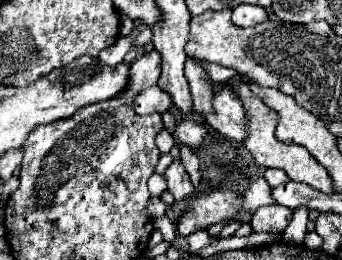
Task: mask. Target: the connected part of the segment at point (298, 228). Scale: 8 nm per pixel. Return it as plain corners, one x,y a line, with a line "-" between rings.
305,206
295,210
291,224
285,228
283,240
293,242
293,244
303,244
303,238
307,234
307,212
309,212
309,208
305,208

